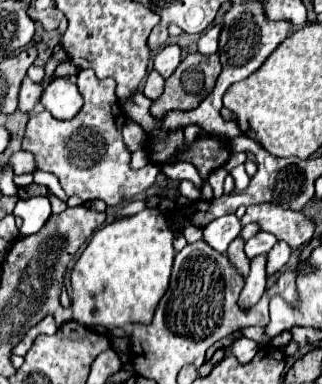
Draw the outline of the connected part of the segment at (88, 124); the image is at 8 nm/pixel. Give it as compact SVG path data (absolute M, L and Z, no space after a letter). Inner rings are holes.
M79 70L77 86L85 100L83 108L71 120L57 120L47 110L31 114L21 150L35 156L35 170L55 174L67 196L79 196L83 202L103 200L107 206L129 202L155 182L159 168L141 168L137 172L129 168L131 154L121 138L125 118L117 104L113 78L99 80L93 70Z

